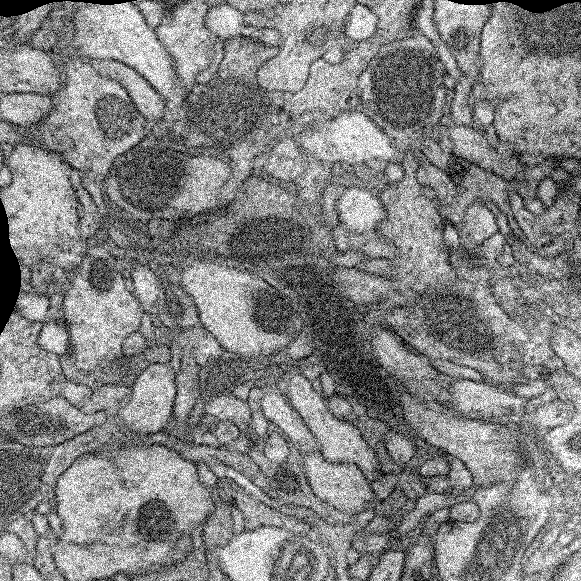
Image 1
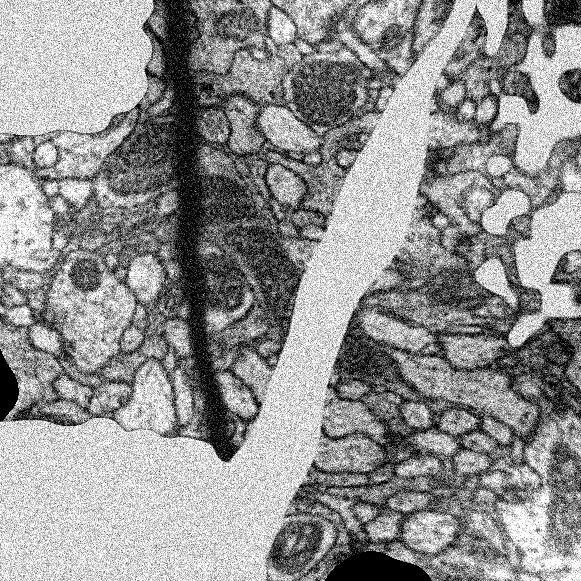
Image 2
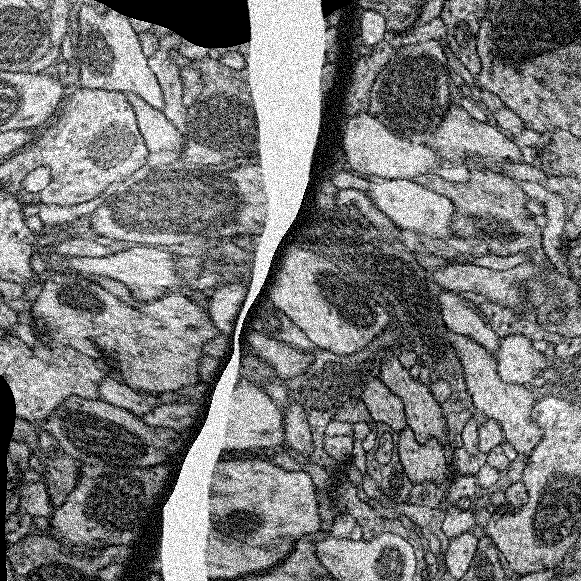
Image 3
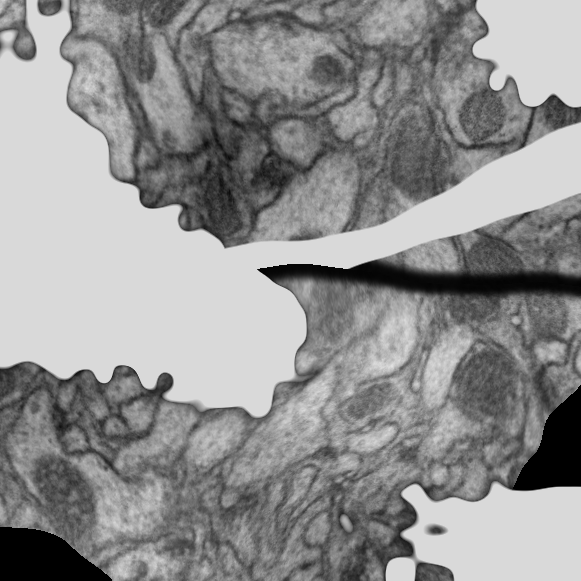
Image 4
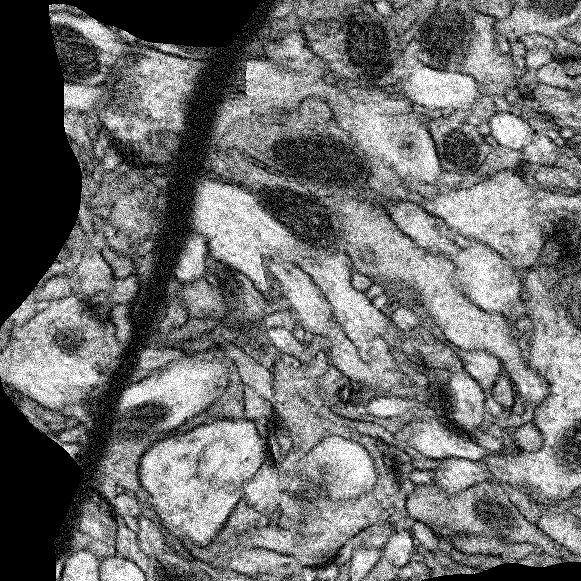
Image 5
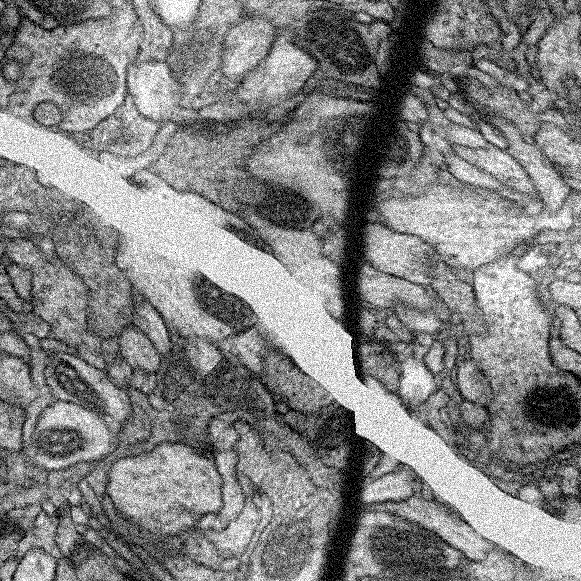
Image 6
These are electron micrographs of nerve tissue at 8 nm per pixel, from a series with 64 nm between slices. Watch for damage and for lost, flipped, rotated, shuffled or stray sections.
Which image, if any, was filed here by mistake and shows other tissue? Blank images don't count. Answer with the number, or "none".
none

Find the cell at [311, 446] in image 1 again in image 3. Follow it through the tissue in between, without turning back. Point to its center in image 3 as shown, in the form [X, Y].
[381, 404]

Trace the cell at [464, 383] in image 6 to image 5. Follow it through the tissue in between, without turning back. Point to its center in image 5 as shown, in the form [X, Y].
[379, 250]

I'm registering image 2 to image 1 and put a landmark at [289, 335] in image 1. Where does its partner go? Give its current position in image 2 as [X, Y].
[245, 311]

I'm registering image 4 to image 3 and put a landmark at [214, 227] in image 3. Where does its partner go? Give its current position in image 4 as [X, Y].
[390, 166]

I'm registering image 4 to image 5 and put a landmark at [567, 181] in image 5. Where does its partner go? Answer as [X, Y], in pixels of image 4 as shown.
[292, 497]

